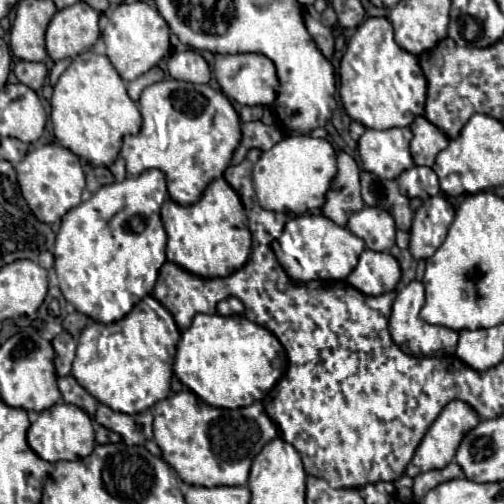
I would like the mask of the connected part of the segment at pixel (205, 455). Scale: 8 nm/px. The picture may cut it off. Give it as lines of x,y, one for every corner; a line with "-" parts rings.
190,389
178,391
164,401
154,405
154,441
162,451
164,461
180,475
180,479
188,485
202,485
202,487
218,487
218,485
246,485
248,473
254,457
262,451
262,447
278,437
278,427
266,415
260,401
240,407
240,409
218,409
206,405
198,399

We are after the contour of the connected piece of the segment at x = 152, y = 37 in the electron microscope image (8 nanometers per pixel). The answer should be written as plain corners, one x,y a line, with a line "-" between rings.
144,1
120,3
108,13
108,23
102,29
102,41
106,43
106,55
124,81
134,81
154,65
158,65
170,51
170,29
162,15

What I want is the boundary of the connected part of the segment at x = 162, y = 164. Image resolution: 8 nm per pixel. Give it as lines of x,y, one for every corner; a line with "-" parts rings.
164,79
164,81
160,81
160,83
154,83
154,85
146,87
146,89
142,91
142,97
140,97
138,103
140,103
142,119
144,119
142,129
140,129
138,135
126,135
126,137
122,139
122,147
120,147
120,155
122,155
124,161
126,161
126,171
128,171
130,175
140,175
142,171
156,167
156,169
160,169
160,171
166,175
166,181
168,181
168,193
170,193
170,197
172,197
176,203
180,203
180,205
192,205
192,203
196,203
196,201
200,199
200,195
204,193
206,185
208,185
210,181
222,177
222,175
224,175
224,169
230,165
232,153
234,153
234,149
236,149
238,143
240,143
240,117
238,117
238,113
234,111
234,107
230,105
230,101
228,101
220,91
212,89
210,85
194,85
194,83
176,81
176,79

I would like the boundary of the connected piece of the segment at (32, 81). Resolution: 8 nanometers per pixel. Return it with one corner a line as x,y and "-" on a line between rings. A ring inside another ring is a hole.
18,61
16,67
14,67
14,73
16,73
20,83
24,83
26,87
38,91
38,89
42,89
42,83
46,79
48,69
46,69
46,63
42,63
42,61
38,61
38,63

